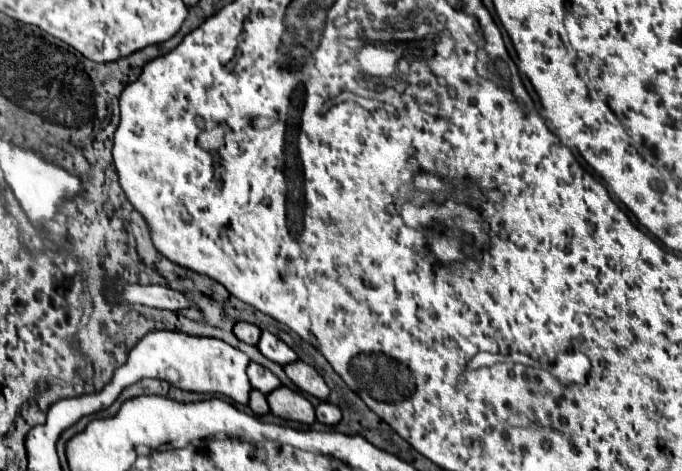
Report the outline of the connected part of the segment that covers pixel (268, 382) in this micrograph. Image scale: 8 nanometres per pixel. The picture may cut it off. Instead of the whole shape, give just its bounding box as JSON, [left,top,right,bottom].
[248,362,282,394]

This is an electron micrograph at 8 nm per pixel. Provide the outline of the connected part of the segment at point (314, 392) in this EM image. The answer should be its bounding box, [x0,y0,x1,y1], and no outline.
[284,360,330,398]

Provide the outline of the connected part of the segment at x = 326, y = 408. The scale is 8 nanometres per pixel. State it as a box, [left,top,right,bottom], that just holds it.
[316,402,342,426]

